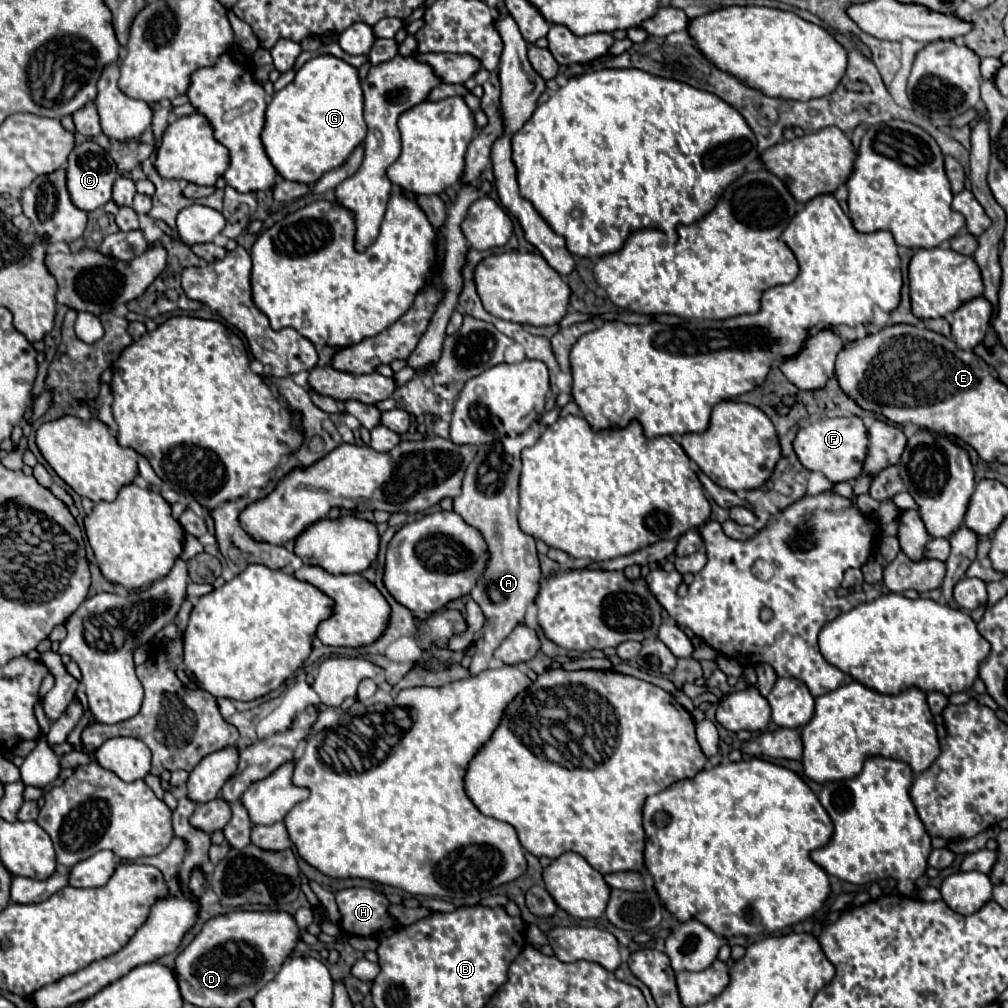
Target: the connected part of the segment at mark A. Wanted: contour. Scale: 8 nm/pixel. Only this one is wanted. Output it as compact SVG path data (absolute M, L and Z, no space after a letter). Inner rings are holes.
M533 422L531 428L515 438L505 436L503 440L495 440L491 444L479 446L477 456L467 468L461 496L453 500L455 512L461 518L475 526L487 540L491 560L483 578L471 592L471 598L481 606L485 614L485 624L481 628L481 636L477 640L477 648L473 654L473 662L469 666L471 674L479 674L487 670L489 660L493 658L495 648L509 636L509 632L523 622L527 606L539 592L539 560L535 550L535 538L521 532L517 524L517 510L519 510L519 472L521 472L521 450L525 446L533 446L541 434L541 424Z

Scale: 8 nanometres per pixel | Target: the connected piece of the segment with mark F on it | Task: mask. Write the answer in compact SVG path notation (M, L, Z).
M837 416L817 420L797 432L793 442L801 464L811 472L823 472L831 482L855 480L863 474L863 462L869 450L869 434L859 416Z

